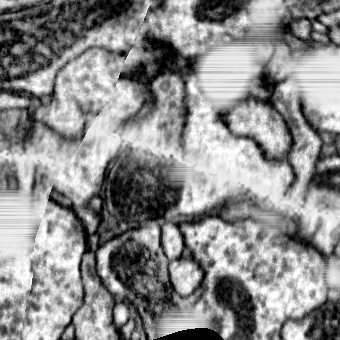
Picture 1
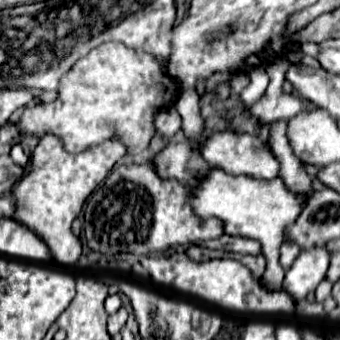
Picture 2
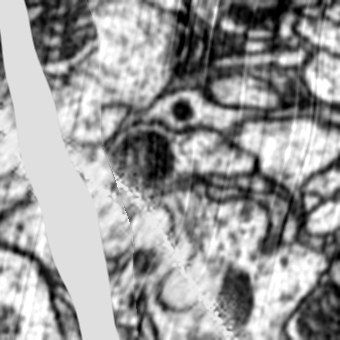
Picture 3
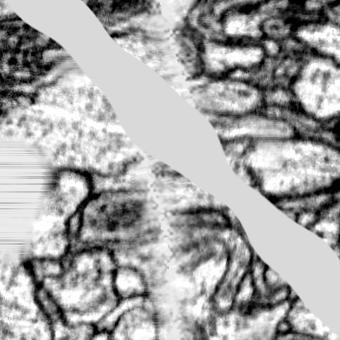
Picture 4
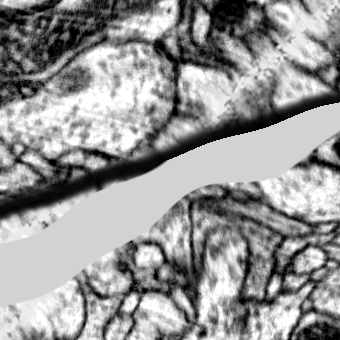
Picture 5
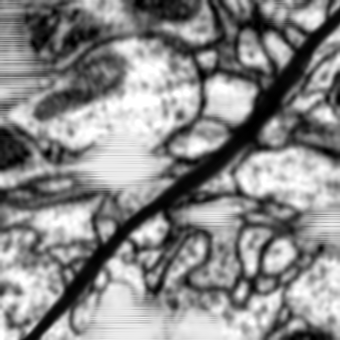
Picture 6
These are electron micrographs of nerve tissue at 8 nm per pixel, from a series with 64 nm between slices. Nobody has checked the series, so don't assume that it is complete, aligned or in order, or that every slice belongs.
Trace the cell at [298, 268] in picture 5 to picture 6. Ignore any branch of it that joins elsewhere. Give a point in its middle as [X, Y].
[281, 254]

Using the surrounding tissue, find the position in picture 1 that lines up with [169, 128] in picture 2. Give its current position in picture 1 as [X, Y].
[173, 91]

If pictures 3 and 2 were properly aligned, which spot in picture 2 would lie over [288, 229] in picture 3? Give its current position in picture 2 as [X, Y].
[264, 290]

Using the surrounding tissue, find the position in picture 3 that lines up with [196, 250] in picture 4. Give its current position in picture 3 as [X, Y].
[226, 210]

